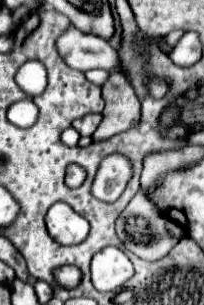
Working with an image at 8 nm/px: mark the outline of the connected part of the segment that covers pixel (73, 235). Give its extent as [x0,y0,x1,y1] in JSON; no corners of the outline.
[46,203,90,245]

